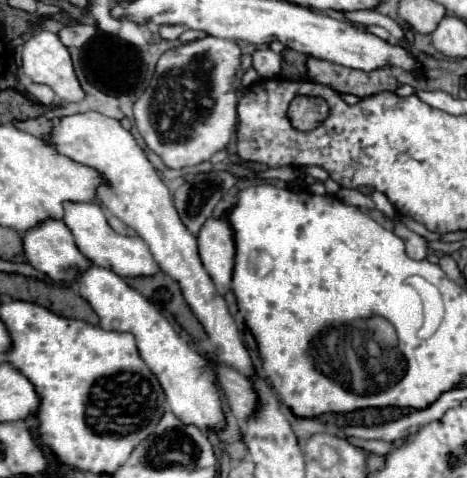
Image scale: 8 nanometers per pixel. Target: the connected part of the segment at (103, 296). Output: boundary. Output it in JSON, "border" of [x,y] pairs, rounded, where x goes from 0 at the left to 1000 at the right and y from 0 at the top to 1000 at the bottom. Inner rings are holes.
{"border":[[[195,552],[195,561],[178,573],[178,582],[169,586],[169,603],[178,623],[195,636],[195,644],[212,661],[216,669],[212,678],[221,690],[276,695],[289,703],[293,732],[306,757],[345,799],[366,862],[396,891],[422,891],[435,904],[482,900],[486,891],[482,862],[473,854],[473,833],[456,799],[456,782],[443,770],[443,753],[426,736],[418,736],[409,720],[370,690],[370,682],[332,634],[302,619],[281,598],[272,598],[272,590],[246,569],[229,561],[212,561],[203,552]]]}

